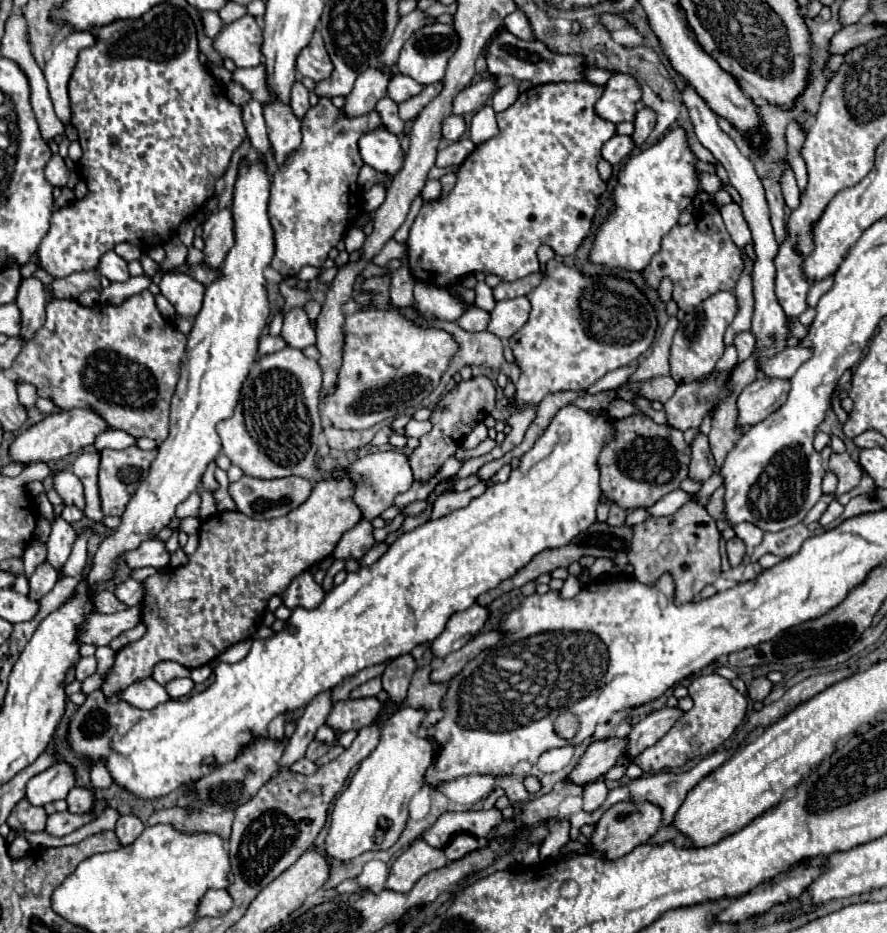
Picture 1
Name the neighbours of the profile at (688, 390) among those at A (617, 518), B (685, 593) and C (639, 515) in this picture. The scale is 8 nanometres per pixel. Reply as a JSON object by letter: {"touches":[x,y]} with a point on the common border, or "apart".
{"A":"apart","B":"apart","C":"apart"}

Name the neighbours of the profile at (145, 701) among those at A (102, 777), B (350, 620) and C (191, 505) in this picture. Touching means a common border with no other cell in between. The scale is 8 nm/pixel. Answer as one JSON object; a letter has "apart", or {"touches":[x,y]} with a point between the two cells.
{"A":"apart","B":{"touches":[141,708]},"C":"apart"}

